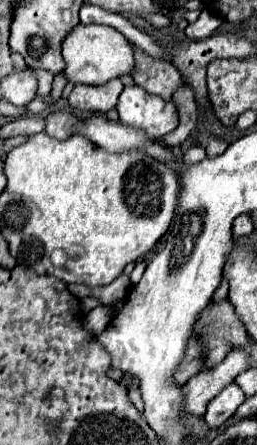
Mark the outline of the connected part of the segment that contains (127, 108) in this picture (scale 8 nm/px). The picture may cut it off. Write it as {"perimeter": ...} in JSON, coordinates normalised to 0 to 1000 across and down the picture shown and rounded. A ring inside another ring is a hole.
{"perimeter":[[[541,191],[486,196],[447,245],[479,281],[572,294],[572,308],[595,317],[626,317],[689,285],[681,231],[588,213]]]}

